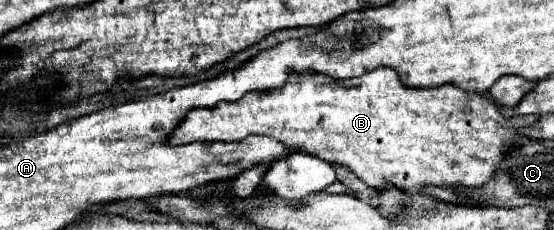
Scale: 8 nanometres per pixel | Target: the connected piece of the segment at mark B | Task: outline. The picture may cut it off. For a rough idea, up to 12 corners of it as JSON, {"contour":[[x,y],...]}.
{"contour":[[382,67],[186,113],[368,187],[482,187],[534,115]]}

